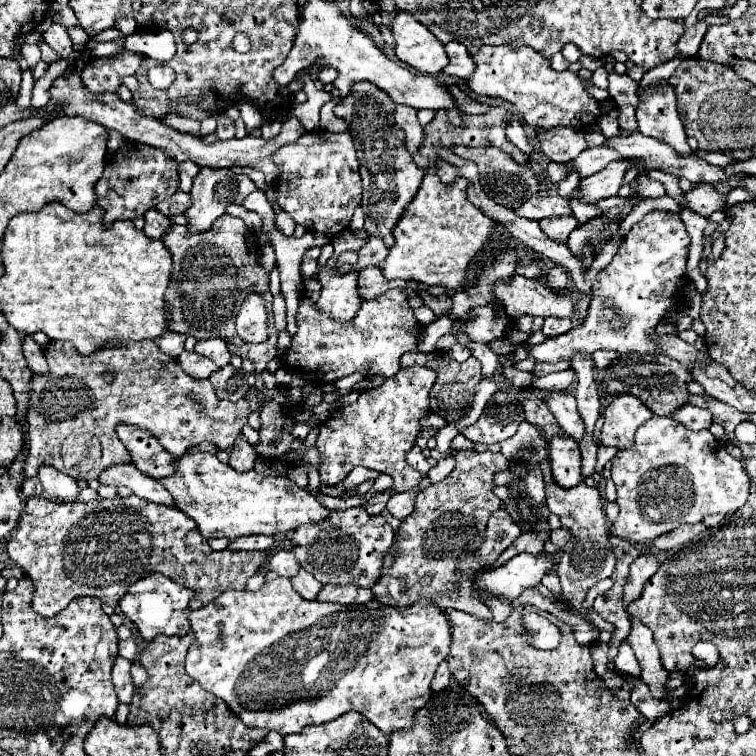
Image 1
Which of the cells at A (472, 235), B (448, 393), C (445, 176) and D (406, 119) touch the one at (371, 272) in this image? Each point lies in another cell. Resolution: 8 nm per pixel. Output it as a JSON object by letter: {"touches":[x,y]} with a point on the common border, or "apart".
{"A":{"touches":[397,278]},"B":"apart","C":"apart","D":"apart"}

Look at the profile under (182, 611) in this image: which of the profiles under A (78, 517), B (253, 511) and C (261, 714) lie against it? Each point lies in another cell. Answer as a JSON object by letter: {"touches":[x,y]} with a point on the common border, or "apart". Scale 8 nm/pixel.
{"A":{"touches":[165,576]},"B":"apart","C":{"touches":[188,621]}}

